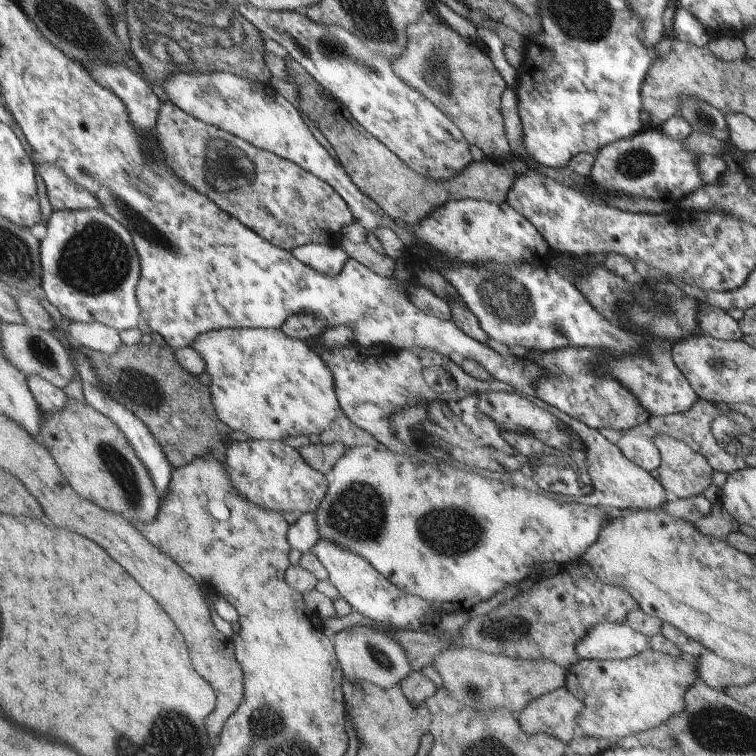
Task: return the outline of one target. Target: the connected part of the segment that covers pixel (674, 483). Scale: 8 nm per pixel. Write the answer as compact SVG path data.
M653 434L651 437L661 452L659 481L667 494L675 498L702 495L712 482L713 468L707 458L685 442L669 436Z

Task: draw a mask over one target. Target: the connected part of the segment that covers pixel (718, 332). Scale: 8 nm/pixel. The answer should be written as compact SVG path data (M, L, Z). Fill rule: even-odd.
M701 301L698 302L704 308L699 318L699 326L702 327L702 334L711 336L712 338L722 339L723 341L740 341L744 338L745 334L740 330L739 323L732 318L732 315L728 311L715 306L706 306Z

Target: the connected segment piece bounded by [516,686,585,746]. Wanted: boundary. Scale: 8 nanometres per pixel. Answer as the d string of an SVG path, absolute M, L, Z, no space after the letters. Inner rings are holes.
M564 686L533 700L516 717L529 735L548 733L568 746L584 709L584 703Z

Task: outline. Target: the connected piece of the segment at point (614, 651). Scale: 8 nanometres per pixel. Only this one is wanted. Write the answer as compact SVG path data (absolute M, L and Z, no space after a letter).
M603 620L594 624L594 628L596 630L580 642L580 650L576 650L580 660L625 659L650 648L645 634L634 630L627 622L618 624Z

